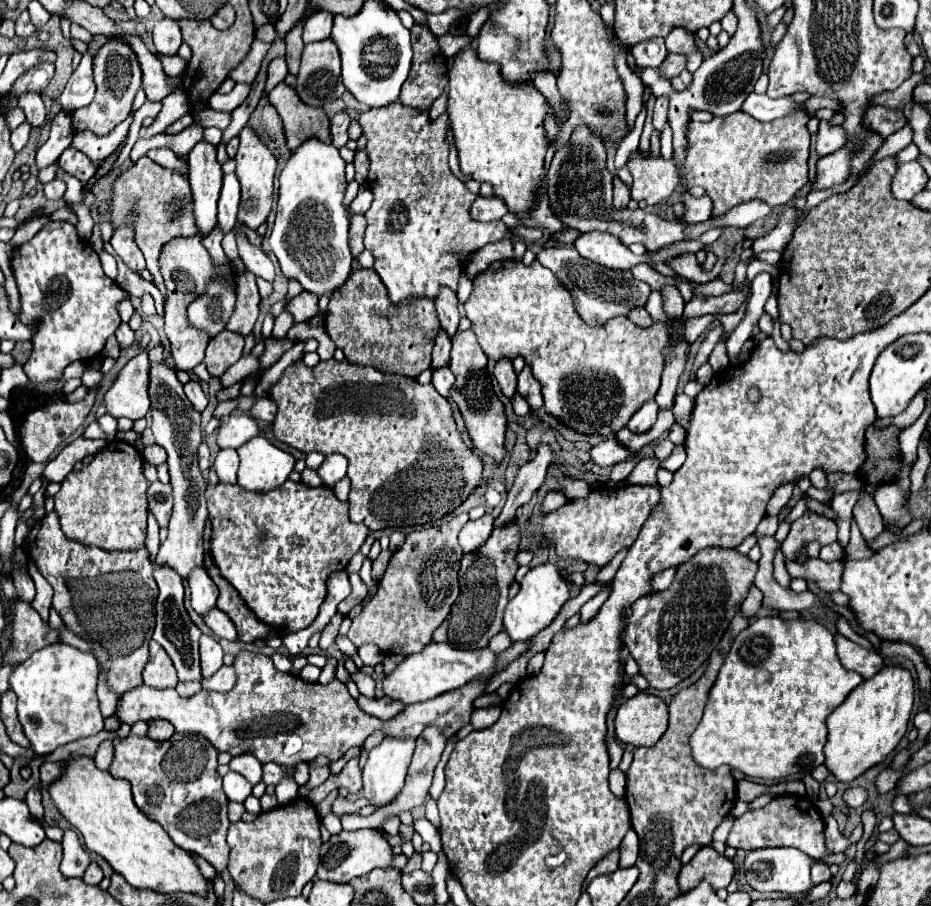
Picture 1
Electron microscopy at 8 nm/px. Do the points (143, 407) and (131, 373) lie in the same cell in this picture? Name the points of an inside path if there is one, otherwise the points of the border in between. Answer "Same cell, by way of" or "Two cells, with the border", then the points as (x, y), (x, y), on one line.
Same cell, by way of (128, 390)

